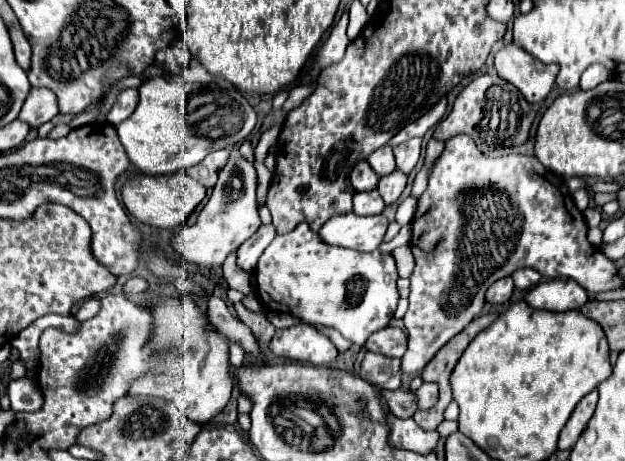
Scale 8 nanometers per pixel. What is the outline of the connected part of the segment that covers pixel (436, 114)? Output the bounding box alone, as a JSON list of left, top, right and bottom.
[390,99,446,147]

